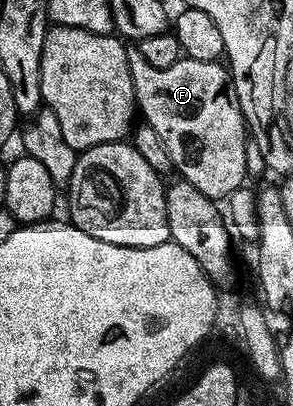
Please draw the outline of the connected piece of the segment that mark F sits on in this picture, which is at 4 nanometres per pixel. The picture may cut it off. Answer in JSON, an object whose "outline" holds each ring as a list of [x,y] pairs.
{"outline":[[[127,48],[127,63],[133,80],[133,90],[137,100],[136,108],[143,116],[144,124],[149,125],[163,139],[163,147],[169,156],[170,166],[178,169],[180,180],[191,183],[203,195],[214,199],[228,199],[236,189],[247,181],[247,160],[244,143],[247,138],[247,117],[242,102],[237,99],[230,70],[215,61],[200,61],[182,56],[171,67],[156,69],[143,59],[140,48]]]}

